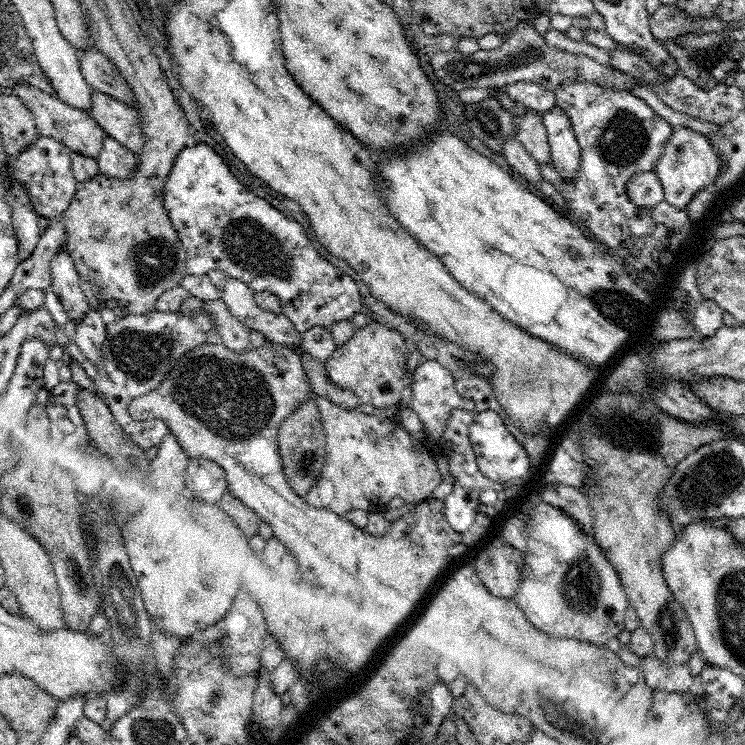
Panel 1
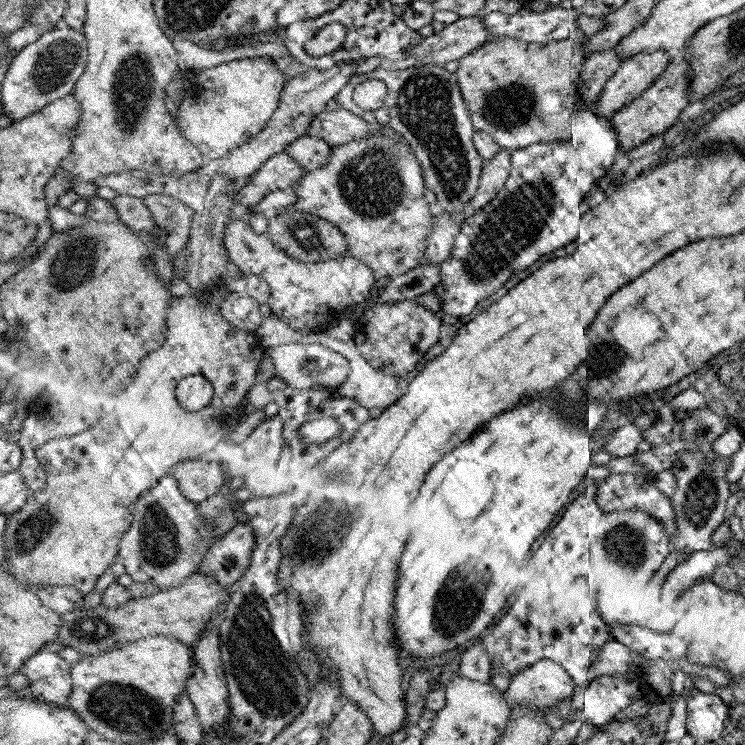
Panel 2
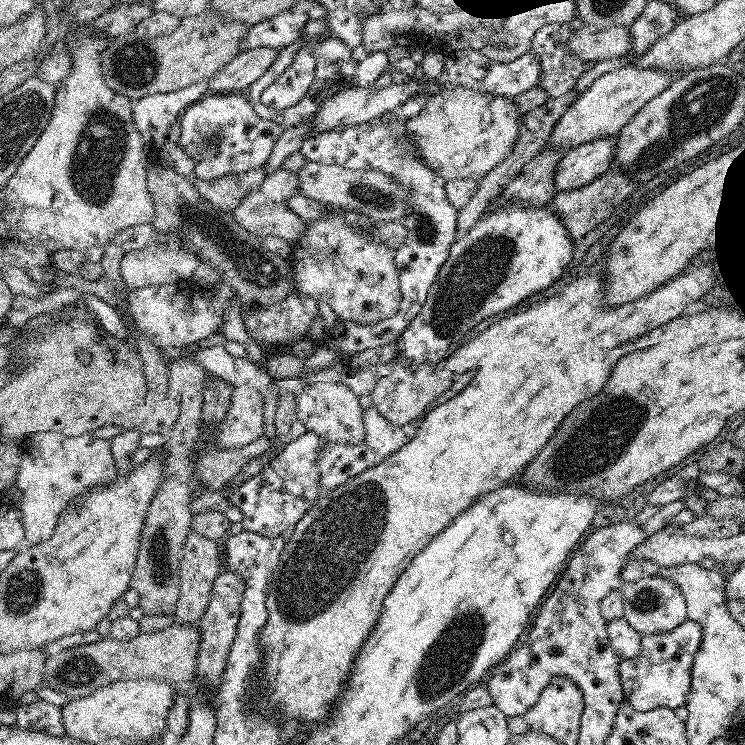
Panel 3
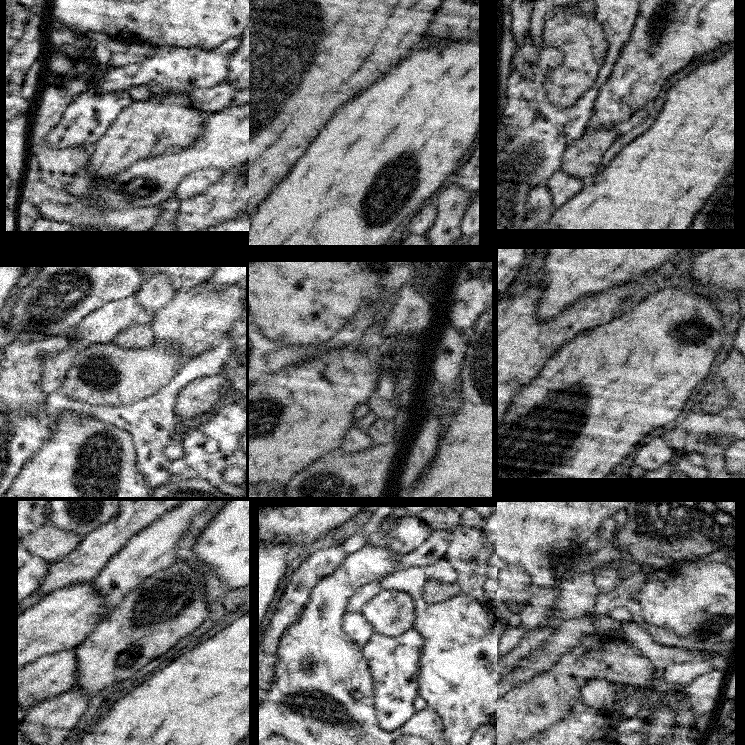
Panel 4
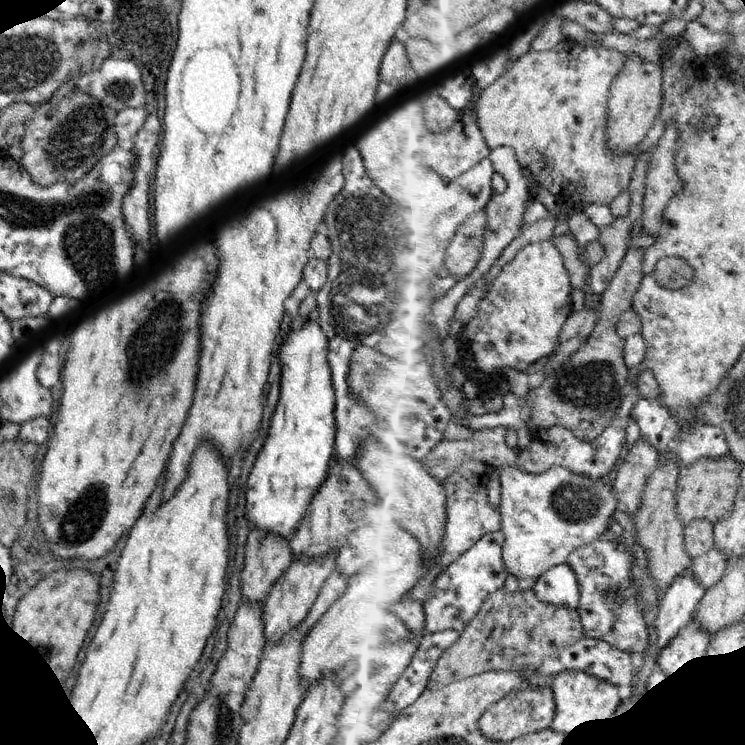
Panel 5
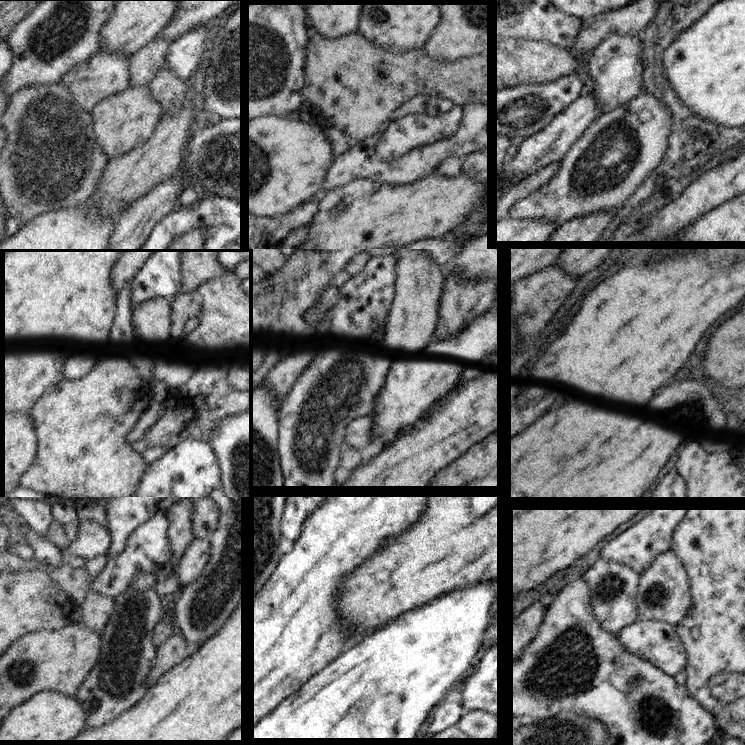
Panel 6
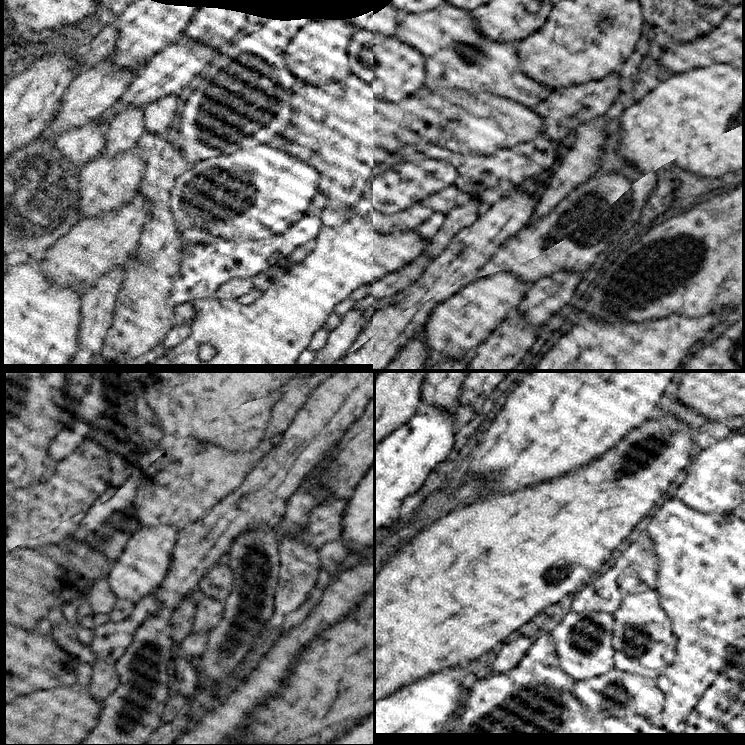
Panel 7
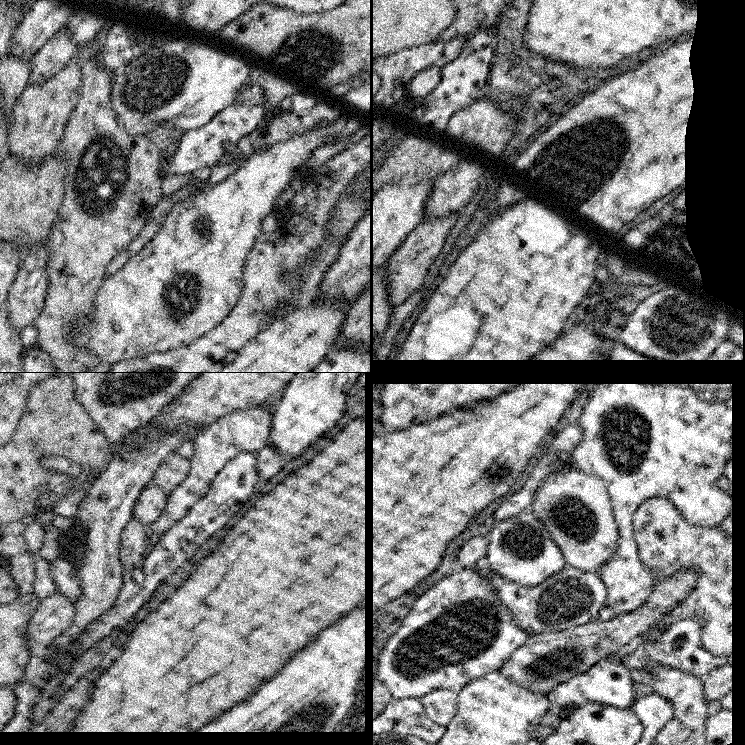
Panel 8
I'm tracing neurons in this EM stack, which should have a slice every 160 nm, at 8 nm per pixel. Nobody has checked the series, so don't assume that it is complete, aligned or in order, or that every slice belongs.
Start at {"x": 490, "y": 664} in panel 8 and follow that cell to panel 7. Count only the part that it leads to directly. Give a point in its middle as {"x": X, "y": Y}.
{"x": 510, "y": 718}

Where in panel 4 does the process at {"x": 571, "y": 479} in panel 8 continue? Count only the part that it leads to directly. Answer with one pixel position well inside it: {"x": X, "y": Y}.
{"x": 393, "y": 613}

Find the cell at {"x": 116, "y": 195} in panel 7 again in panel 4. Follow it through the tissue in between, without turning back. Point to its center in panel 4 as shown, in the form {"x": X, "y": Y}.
{"x": 106, "y": 375}

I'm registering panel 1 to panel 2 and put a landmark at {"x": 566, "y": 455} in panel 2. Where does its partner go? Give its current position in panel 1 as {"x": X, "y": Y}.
{"x": 496, "y": 194}

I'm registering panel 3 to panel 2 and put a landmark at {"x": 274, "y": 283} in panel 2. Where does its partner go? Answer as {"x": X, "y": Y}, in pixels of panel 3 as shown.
{"x": 247, "y": 330}

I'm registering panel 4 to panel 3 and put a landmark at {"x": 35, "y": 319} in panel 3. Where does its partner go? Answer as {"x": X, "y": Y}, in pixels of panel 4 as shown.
{"x": 522, "y": 611}

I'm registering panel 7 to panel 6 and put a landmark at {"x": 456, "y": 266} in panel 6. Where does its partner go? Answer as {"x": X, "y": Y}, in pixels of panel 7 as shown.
{"x": 453, "y": 305}

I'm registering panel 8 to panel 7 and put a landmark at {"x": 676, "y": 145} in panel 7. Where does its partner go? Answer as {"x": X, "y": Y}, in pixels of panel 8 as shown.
{"x": 616, "y": 9}

